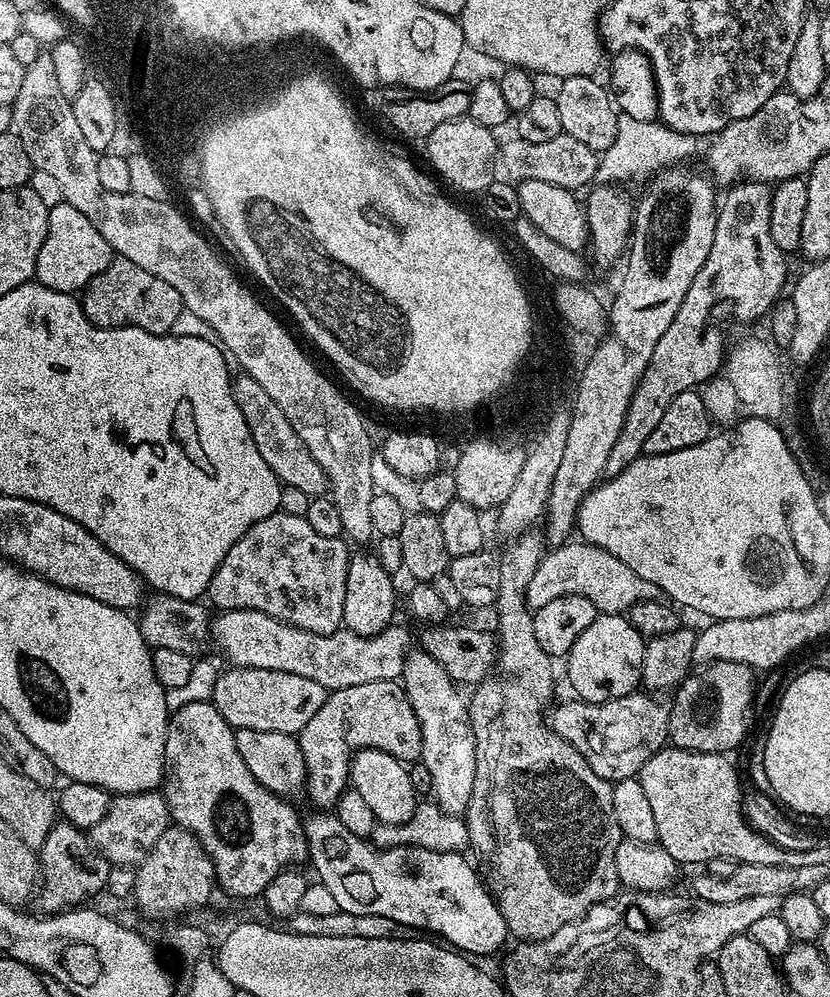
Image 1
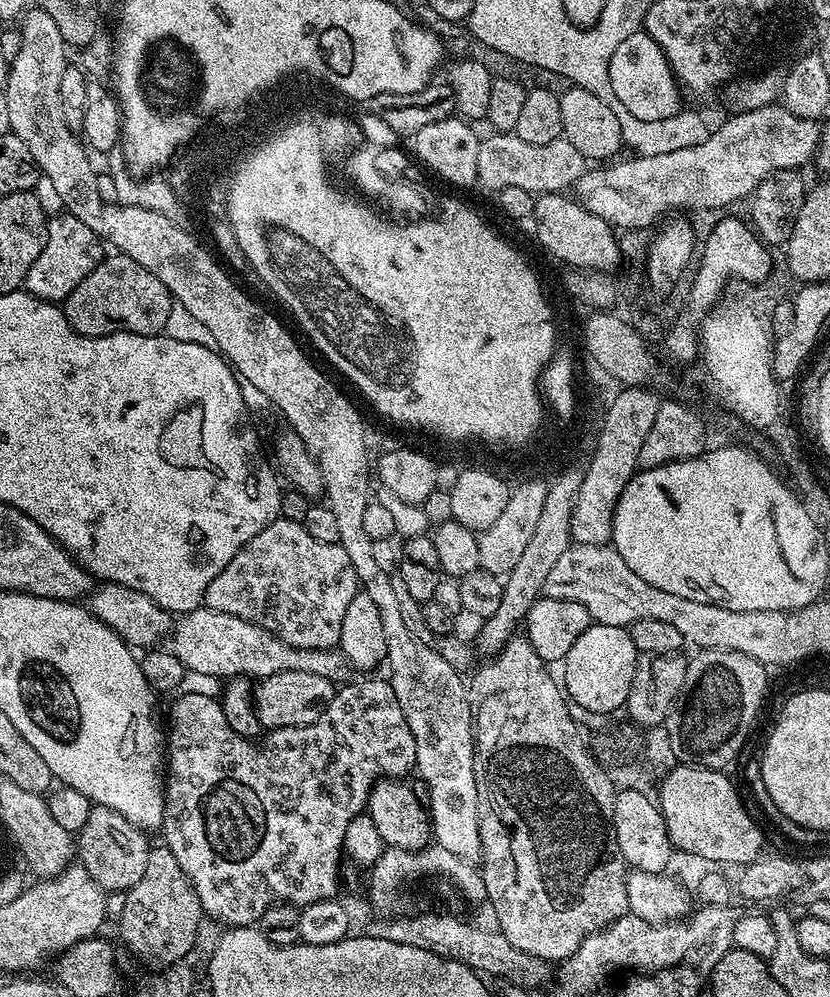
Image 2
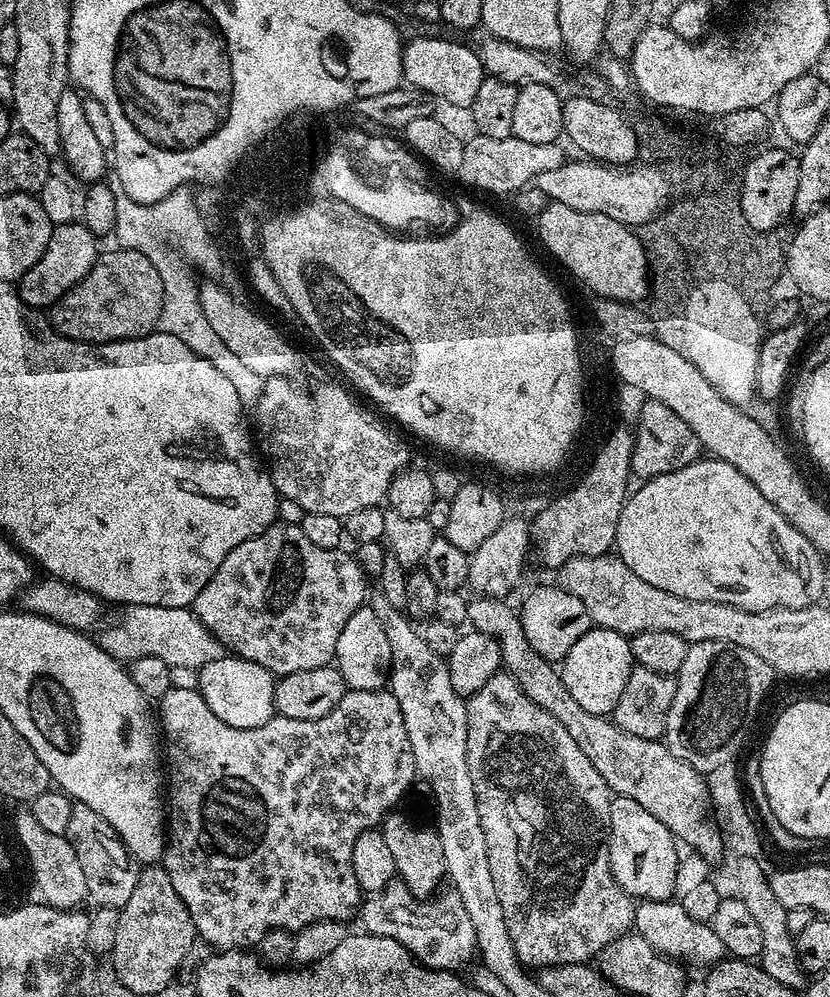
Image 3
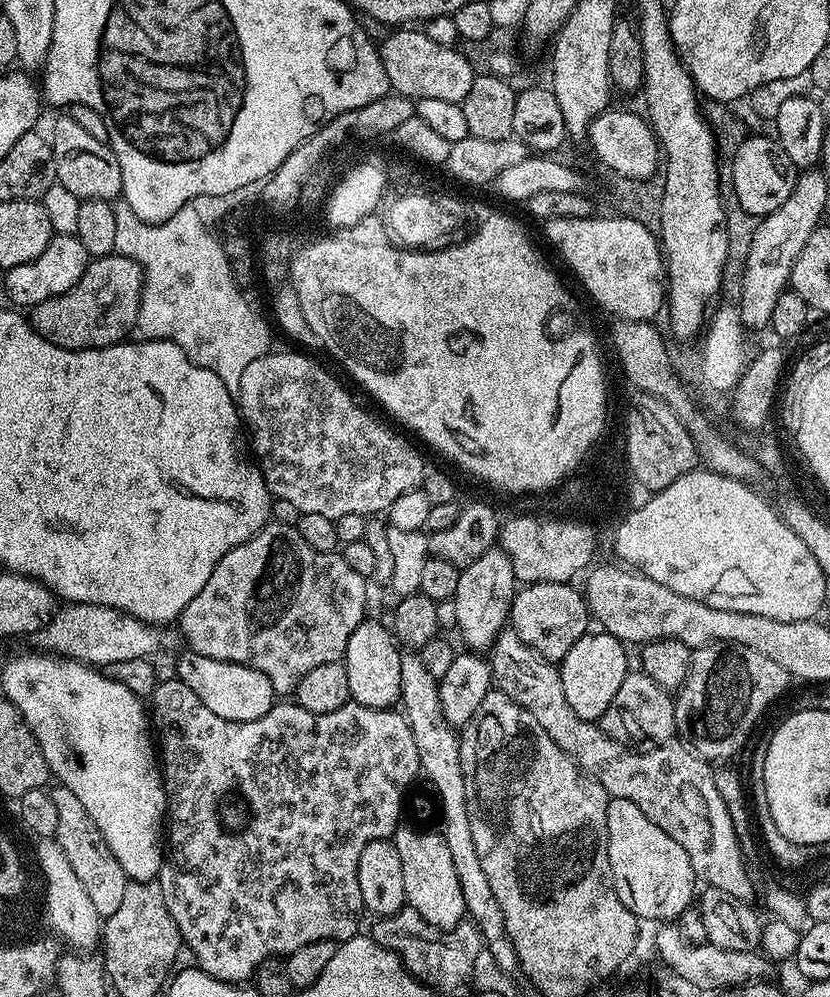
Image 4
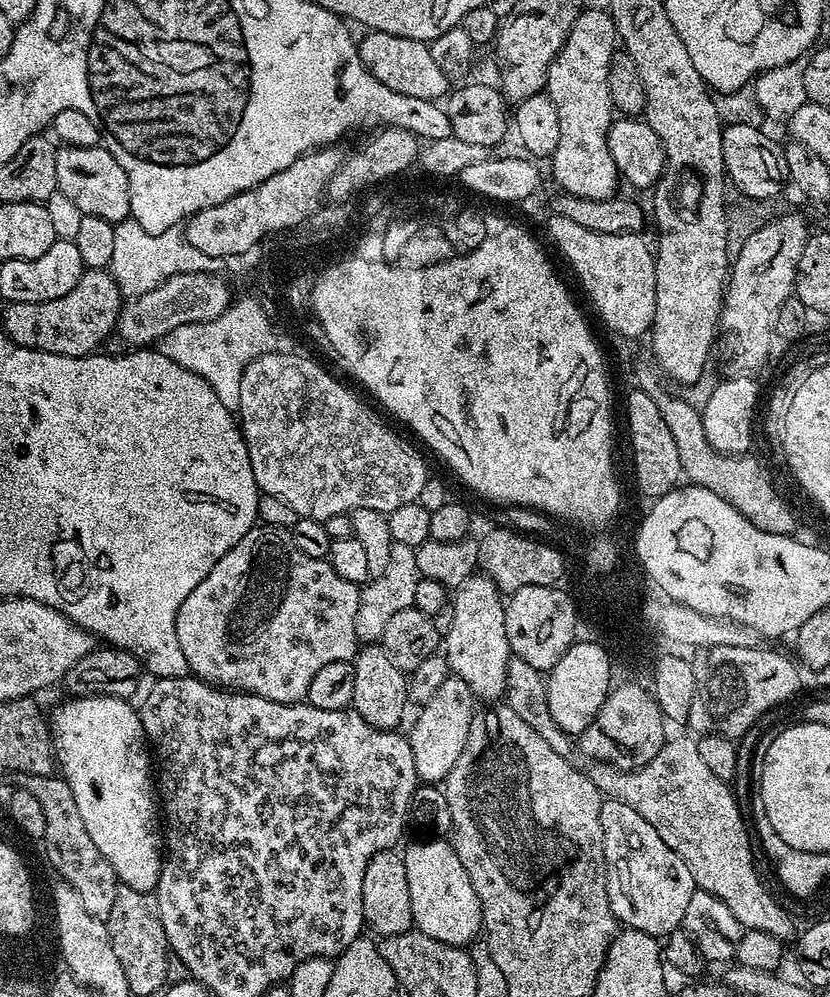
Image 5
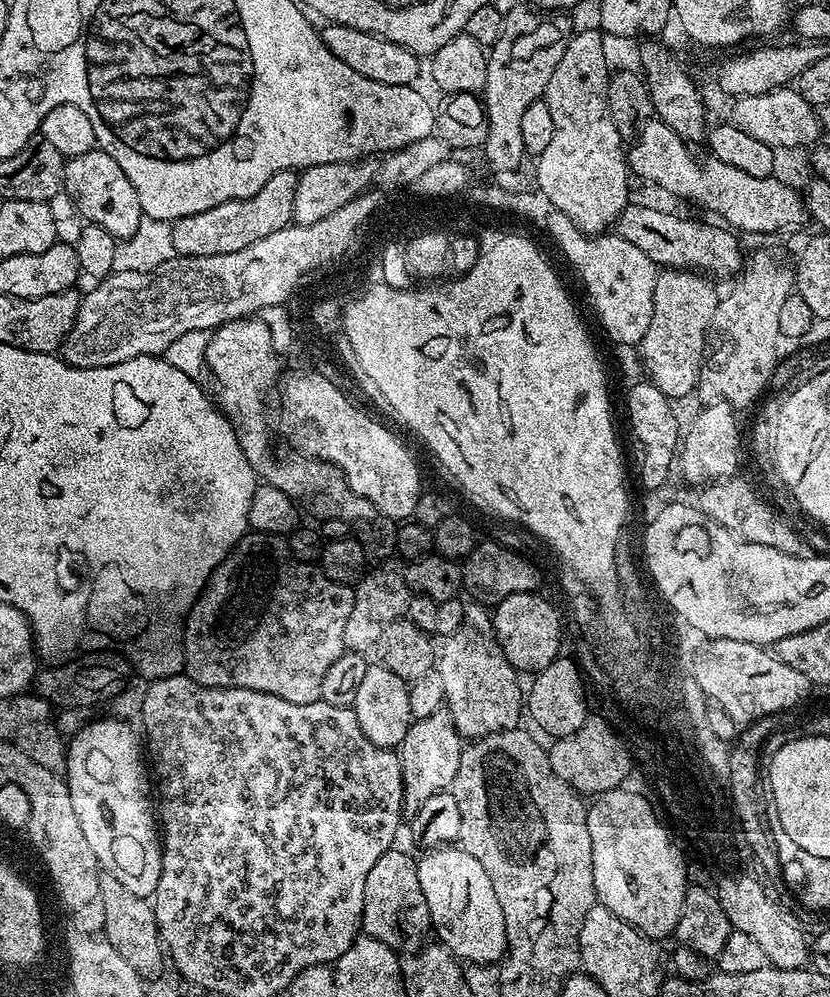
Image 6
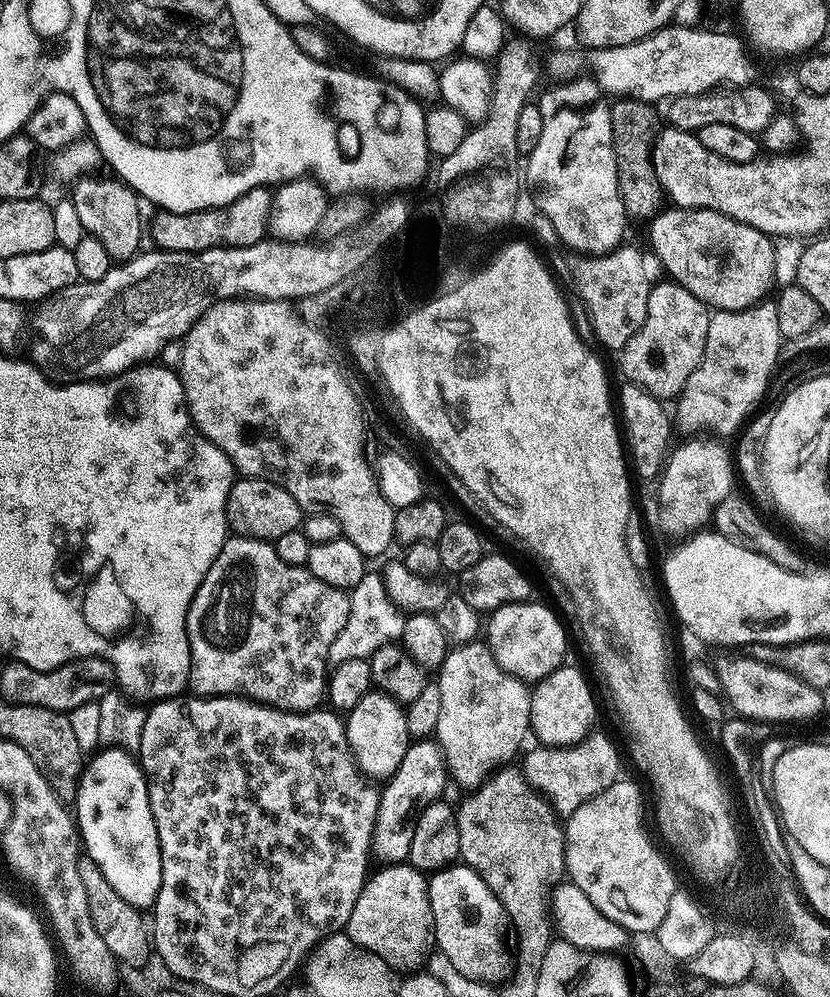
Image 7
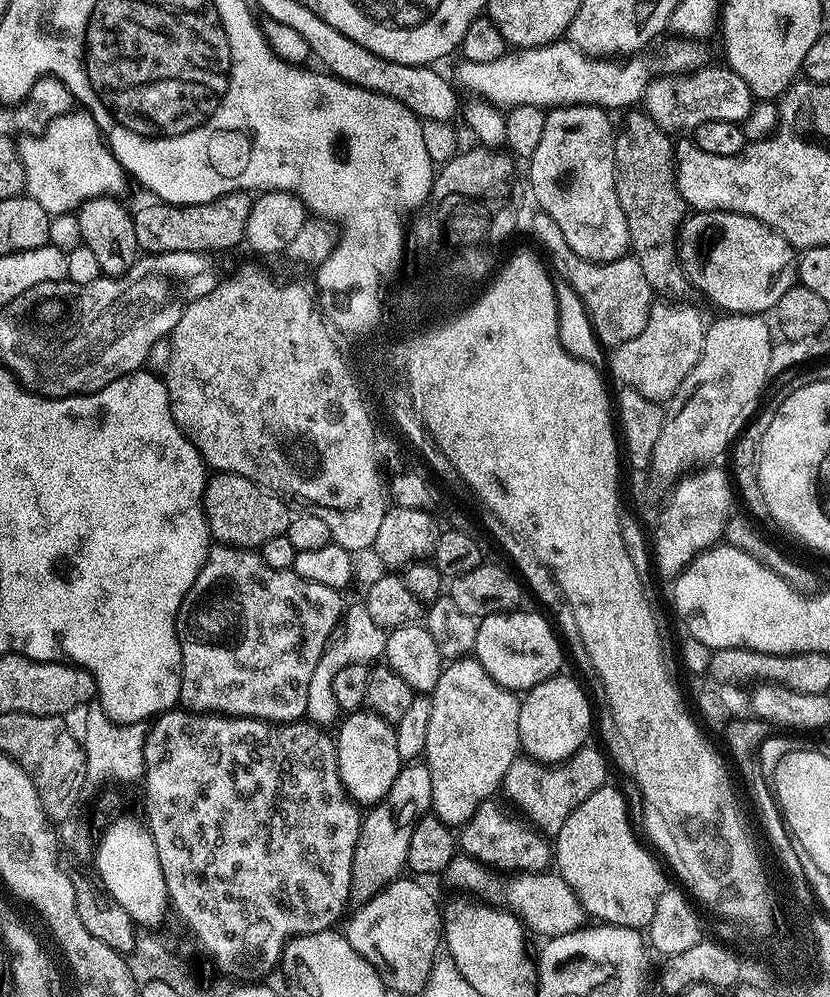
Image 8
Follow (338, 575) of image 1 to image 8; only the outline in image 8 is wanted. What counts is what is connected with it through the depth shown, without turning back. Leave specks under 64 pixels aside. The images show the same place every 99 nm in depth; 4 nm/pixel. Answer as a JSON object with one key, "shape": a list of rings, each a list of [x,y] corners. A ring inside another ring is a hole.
{"shape":[[[227,546],[209,547],[208,557],[194,582],[194,586],[186,594],[180,612],[176,616],[176,633],[182,650],[182,690],[180,704],[193,712],[214,712],[226,716],[249,716],[255,720],[270,720],[277,724],[296,722],[304,716],[306,710],[306,693],[310,691],[310,677],[314,675],[314,666],[318,666],[318,658],[322,658],[328,641],[333,639],[342,613],[346,607],[341,593],[330,586],[318,586],[318,582],[306,582],[298,573],[291,570],[274,570],[266,566],[259,551],[247,548],[230,548]]]}

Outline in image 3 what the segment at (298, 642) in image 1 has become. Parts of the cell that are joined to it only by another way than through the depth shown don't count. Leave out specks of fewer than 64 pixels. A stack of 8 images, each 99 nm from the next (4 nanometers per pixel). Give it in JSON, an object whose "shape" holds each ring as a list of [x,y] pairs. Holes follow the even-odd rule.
{"shape":[[[125,604],[115,609],[112,617],[107,617],[103,625],[104,633],[98,636],[102,651],[121,662],[131,662],[138,658],[162,658],[169,668],[193,668],[199,670],[214,658],[212,652],[218,648],[211,632],[193,614],[191,607],[171,608],[170,606],[142,606]]]}

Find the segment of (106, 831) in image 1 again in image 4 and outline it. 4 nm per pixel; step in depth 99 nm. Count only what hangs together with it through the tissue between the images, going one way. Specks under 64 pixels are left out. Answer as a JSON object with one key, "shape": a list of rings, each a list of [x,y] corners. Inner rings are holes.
{"shape":[[[56,786],[51,789],[54,807],[58,810],[58,830],[55,834],[55,841],[62,846],[62,854],[66,854],[66,862],[70,862],[74,874],[86,886],[86,894],[90,894],[90,902],[94,902],[94,910],[102,918],[114,914],[118,910],[122,898],[126,895],[126,886],[130,883],[128,875],[118,866],[118,858],[106,846],[106,838],[102,838],[102,830],[94,826],[94,818],[86,814],[86,806],[78,802],[78,794],[74,790],[63,786]]]}

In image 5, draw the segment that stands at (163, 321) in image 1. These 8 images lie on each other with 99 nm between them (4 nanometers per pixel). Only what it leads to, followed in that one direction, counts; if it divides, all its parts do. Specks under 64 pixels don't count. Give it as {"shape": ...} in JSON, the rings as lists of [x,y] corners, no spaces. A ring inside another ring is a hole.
{"shape":[[[89,268],[78,278],[78,286],[62,298],[46,302],[5,303],[2,330],[9,340],[30,350],[42,350],[63,356],[91,356],[109,335],[116,331],[122,307],[122,293],[111,271]]]}

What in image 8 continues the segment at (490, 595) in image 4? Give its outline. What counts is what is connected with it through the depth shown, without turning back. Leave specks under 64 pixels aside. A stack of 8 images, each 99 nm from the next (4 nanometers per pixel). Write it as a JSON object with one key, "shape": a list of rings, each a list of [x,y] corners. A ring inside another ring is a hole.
{"shape":[[[474,658],[453,659],[445,663],[438,678],[438,686],[434,686],[430,695],[430,730],[426,734],[422,760],[430,770],[431,811],[450,826],[462,826],[472,817],[474,810],[482,806],[482,802],[493,799],[497,795],[495,792],[501,791],[504,776],[510,770],[510,762],[514,762],[516,757],[521,755],[518,738],[520,700],[517,693],[494,682]]]}

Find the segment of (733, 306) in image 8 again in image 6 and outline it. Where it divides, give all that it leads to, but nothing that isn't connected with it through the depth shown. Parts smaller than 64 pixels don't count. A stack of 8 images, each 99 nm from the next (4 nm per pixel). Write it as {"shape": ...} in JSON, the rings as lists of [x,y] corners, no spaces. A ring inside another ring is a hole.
{"shape":[[[629,202],[622,210],[614,225],[615,235],[626,238],[646,254],[656,265],[664,270],[695,270],[709,277],[735,277],[743,268],[745,253],[740,253],[737,233],[727,227],[715,228],[712,224],[703,224],[700,220],[687,220],[684,216],[675,216],[672,212],[663,212],[660,208],[647,208],[644,204]]]}

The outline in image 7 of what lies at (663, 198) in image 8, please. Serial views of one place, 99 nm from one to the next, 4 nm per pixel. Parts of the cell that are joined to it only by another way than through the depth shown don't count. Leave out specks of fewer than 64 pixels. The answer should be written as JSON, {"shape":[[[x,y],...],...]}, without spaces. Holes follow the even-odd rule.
{"shape":[[[616,98],[610,104],[610,126],[620,193],[624,199],[624,211],[632,218],[651,218],[662,208],[662,189],[652,165],[652,144],[658,131],[656,112],[652,108],[655,107],[649,101],[631,98]]]}

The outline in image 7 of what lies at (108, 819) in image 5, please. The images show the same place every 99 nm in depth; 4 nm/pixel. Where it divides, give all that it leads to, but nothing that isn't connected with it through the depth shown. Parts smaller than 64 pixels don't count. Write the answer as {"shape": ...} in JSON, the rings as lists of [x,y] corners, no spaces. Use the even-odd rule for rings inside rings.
{"shape":[[[111,746],[105,747],[102,751],[105,752],[97,751],[92,757],[97,756],[94,757],[93,760],[89,759],[87,763],[85,763],[80,774],[80,785],[76,787],[74,819],[76,827],[80,829],[82,848],[86,853],[87,859],[93,860],[98,866],[98,870],[102,870],[102,874],[106,874],[106,882],[110,882],[110,886],[114,886],[114,890],[118,890],[118,894],[122,894],[122,898],[126,898],[126,902],[130,902],[130,906],[141,910],[148,910],[156,903],[158,890],[162,886],[162,854],[160,853],[160,843],[158,842],[158,826],[154,826],[154,814],[150,810],[148,780],[144,777],[144,772],[140,768],[139,759],[137,759],[131,751],[125,751],[122,748]]]}

